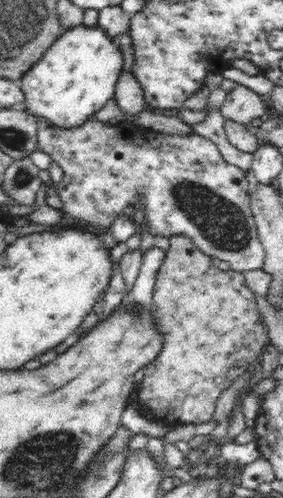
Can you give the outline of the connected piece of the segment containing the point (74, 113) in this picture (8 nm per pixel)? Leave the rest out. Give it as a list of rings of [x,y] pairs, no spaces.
[[[77,25],[64,30],[43,57],[21,79],[25,101],[21,109],[47,120],[47,125],[72,128],[88,120],[115,93],[123,67],[123,55],[117,43],[99,26]]]

